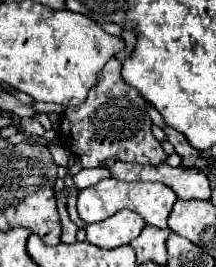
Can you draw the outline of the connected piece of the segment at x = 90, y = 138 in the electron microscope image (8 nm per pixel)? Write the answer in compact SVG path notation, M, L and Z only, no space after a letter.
M110 60L102 70L102 80L86 98L86 104L78 108L66 108L60 122L60 142L74 152L84 168L104 166L108 160L122 160L132 164L162 164L166 152L160 142L152 136L152 120L146 114L144 98L132 86L128 86L122 76L122 62Z

